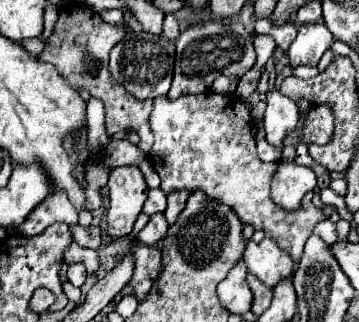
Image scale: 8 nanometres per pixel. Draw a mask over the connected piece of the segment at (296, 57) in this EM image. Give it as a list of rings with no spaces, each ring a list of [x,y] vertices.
[[[314,23],[314,25],[300,25],[298,27],[298,37],[292,41],[288,55],[290,55],[290,67],[300,67],[300,65],[318,65],[322,53],[330,49],[334,43],[334,37],[326,29],[324,23]]]

